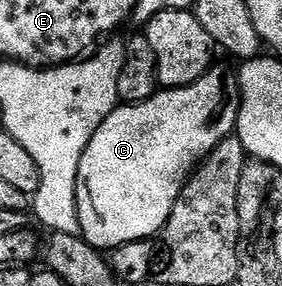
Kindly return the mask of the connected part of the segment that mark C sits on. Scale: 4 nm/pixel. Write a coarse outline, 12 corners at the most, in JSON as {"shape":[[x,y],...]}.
{"shape":[[238,77],[114,108],[79,162],[84,240],[154,236],[234,135]]}

